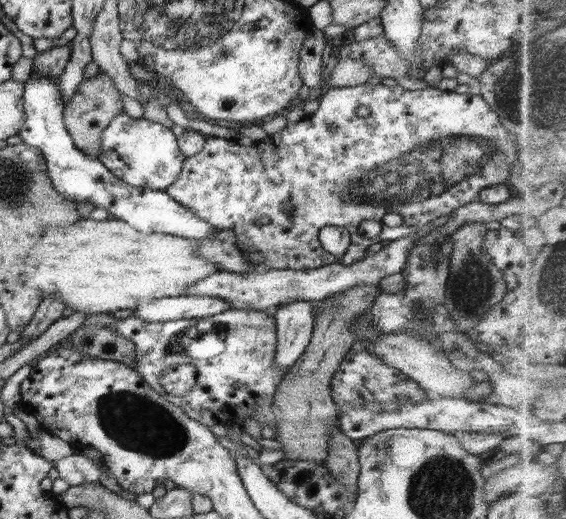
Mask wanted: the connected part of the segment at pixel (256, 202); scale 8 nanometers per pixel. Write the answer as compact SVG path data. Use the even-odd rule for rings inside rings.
M362 84L354 87L334 87L328 89L321 100L319 107L312 115L308 115L305 119L298 122L288 122L287 126L276 133L266 134L266 136L258 142L253 142L250 146L244 146L240 141L226 140L218 137L207 136L204 147L194 155L185 156L181 173L178 179L166 188L166 193L173 197L180 205L184 205L186 209L190 209L194 215L198 215L200 219L208 221L214 229L218 227L220 231L228 231L232 229L236 233L237 245L239 249L250 251L250 253L260 253L264 257L263 263L266 263L267 269L282 270L309 270L321 268L336 262L342 265L355 264L365 258L368 254L366 249L374 243L381 241L396 241L403 237L410 236L420 229L426 229L430 226L433 219L442 217L452 213L452 210L458 209L467 203L476 201L480 197L480 192L491 186L506 184L508 176L510 176L510 166L516 162L518 156L518 145L514 141L514 135L500 123L497 113L484 98L480 95L471 93L460 94L455 91L442 91L438 88L424 88L418 90L406 90L401 86L389 87L384 84L372 85ZM358 107L368 107L370 114L367 117L358 117L356 109ZM386 213L398 213L398 217L402 217L401 225L394 225L389 228L382 222L382 217ZM262 217L268 217L268 223L260 223ZM366 219L374 219L378 221L382 227L381 232L374 238L362 238L358 234L358 226ZM334 225L336 227L345 227L350 234L351 242L346 249L346 253L341 256L328 253L320 240L318 239L318 231L322 227Z

